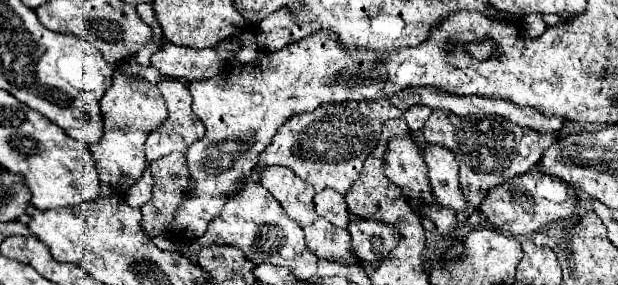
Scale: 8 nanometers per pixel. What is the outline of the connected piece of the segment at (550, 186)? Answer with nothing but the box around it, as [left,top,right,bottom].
[484,171,576,237]

